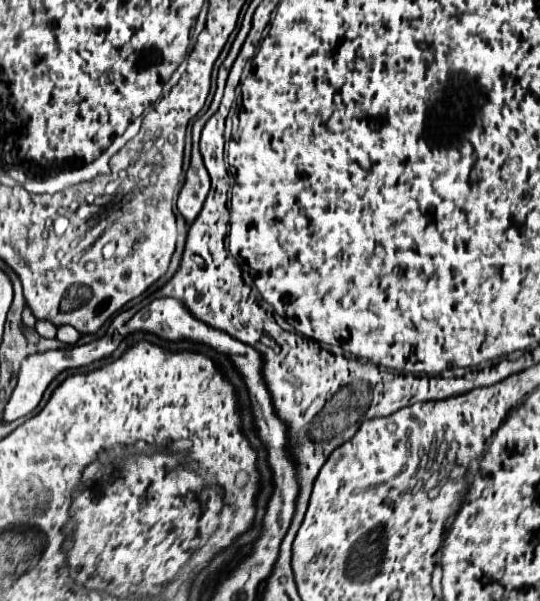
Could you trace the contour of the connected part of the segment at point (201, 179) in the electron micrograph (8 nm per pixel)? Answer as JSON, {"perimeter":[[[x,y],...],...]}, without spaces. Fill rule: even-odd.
{"perimeter":[[[209,114],[201,116],[193,126],[191,166],[187,170],[187,178],[185,178],[185,184],[183,184],[179,200],[177,200],[177,208],[183,214],[183,218],[187,220],[187,224],[191,224],[199,216],[199,212],[203,208],[203,202],[209,194],[209,174],[203,166],[203,158],[201,158],[201,152],[199,152],[199,132],[201,132],[201,128],[207,120],[209,120]]]}

